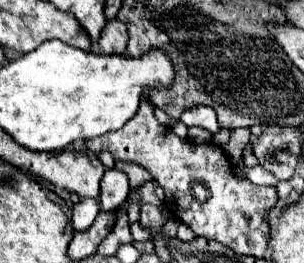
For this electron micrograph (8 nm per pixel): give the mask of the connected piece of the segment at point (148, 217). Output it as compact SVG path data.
M141 205L141 217L139 217L139 223L145 225L145 227L151 227L153 235L157 235L159 229L161 229L161 225L163 225L165 221L163 221L163 217L161 217L159 207L155 207L155 205Z

